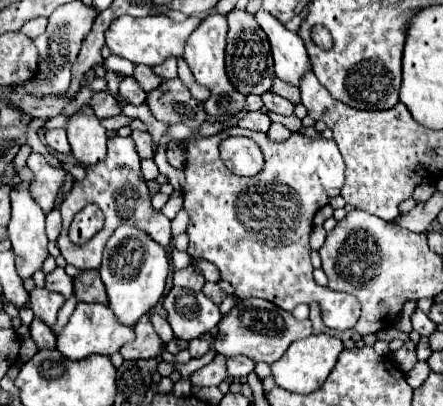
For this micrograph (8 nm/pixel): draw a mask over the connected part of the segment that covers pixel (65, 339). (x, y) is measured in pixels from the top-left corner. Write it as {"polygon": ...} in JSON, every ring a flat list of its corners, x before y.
{"polygon":[[78,303,70,321,64,325,64,329,56,335,56,349,72,361,84,359,92,353,98,355,114,355,124,343,134,339,134,331,132,327,120,325,114,317,114,313,110,309,106,309,106,305,90,305,90,303]]}

